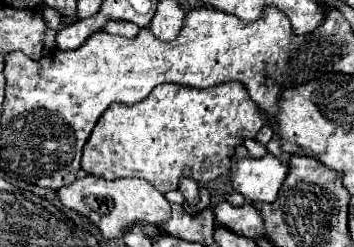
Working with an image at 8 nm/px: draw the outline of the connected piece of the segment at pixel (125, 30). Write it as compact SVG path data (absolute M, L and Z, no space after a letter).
M109 21L105 27L107 33L111 35L121 35L121 37L137 37L139 27L135 23L127 23L127 21Z

